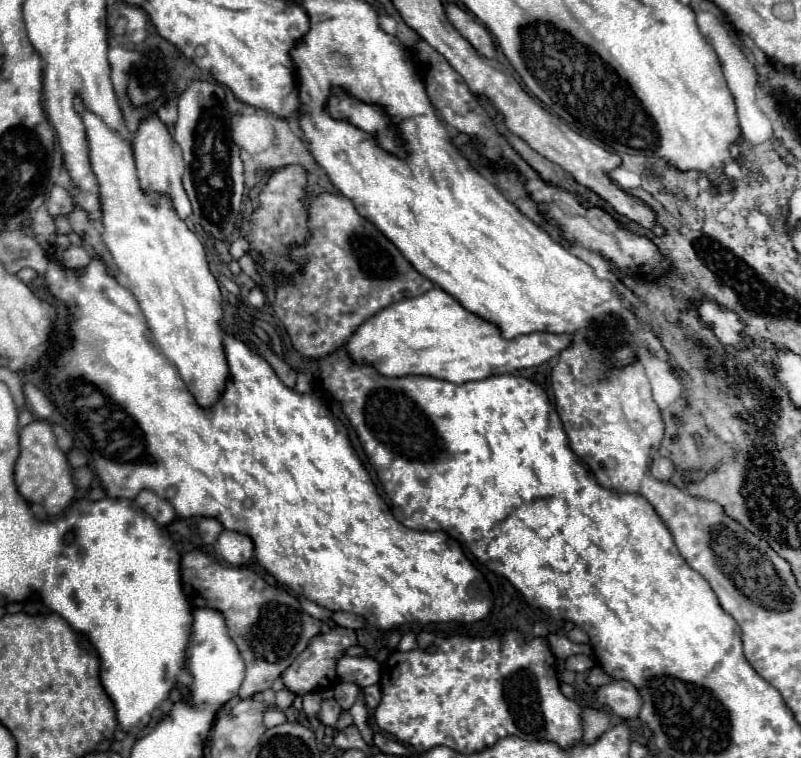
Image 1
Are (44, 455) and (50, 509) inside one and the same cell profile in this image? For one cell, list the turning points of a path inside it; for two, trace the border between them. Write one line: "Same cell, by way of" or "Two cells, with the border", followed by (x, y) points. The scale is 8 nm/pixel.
Same cell, by way of (52, 476), (59, 489)

